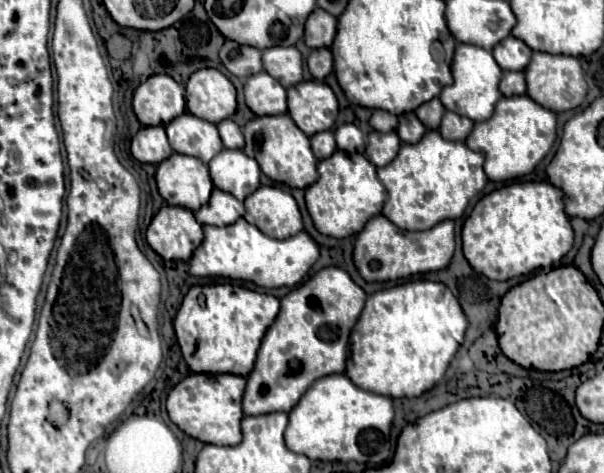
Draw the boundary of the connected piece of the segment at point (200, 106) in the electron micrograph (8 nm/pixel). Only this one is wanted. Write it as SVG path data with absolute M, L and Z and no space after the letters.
M201 68L193 72L185 84L187 110L213 124L233 116L237 108L235 96L237 92L231 80L215 68Z

